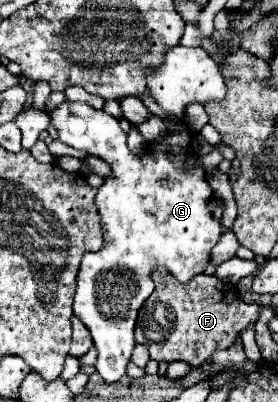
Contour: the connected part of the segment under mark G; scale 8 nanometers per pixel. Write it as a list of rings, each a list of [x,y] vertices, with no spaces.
[[[64,100],[58,108],[48,110],[48,116],[64,144],[88,150],[92,156],[102,158],[112,168],[112,178],[106,178],[104,186],[98,188],[98,194],[94,198],[100,216],[100,228],[104,234],[104,246],[98,252],[84,254],[74,296],[74,314],[86,324],[98,350],[94,368],[104,382],[112,384],[126,374],[126,366],[136,346],[136,316],[146,298],[154,292],[154,282],[150,278],[152,264],[164,264],[180,282],[192,280],[196,274],[202,274],[206,270],[210,252],[222,236],[222,224],[212,216],[208,208],[208,202],[212,200],[212,188],[206,182],[204,170],[200,166],[192,166],[192,154],[184,152],[188,150],[186,146],[192,146],[192,134],[182,120],[168,120],[168,136],[162,142],[148,144],[142,156],[134,156],[126,146],[126,136],[120,128],[120,122],[104,110],[94,110],[86,102]]]

